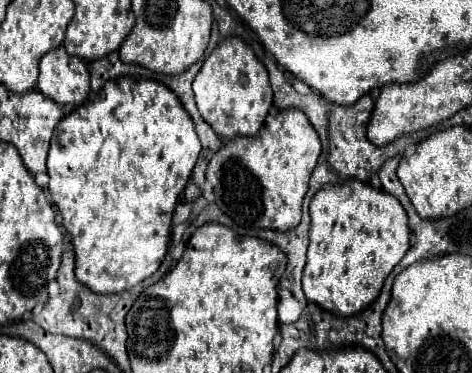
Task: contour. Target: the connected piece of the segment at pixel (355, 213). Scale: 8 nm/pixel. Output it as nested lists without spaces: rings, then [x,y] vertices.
[[[345,181],[345,185],[327,185],[313,197],[309,237],[303,273],[305,297],[323,311],[349,317],[379,297],[387,275],[409,249],[411,231],[407,213],[393,195],[361,181]]]

